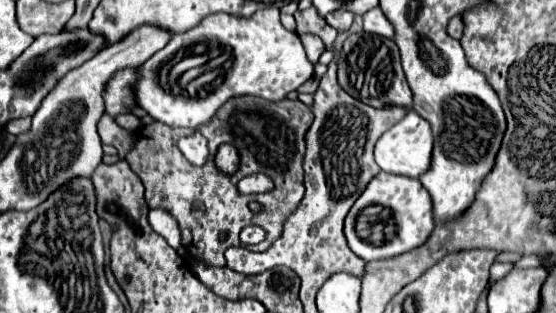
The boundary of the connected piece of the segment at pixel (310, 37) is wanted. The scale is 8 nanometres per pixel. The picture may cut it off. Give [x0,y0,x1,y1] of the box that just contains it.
[301,34,325,64]

